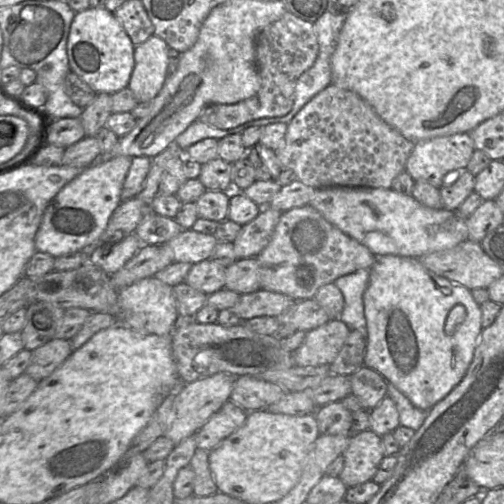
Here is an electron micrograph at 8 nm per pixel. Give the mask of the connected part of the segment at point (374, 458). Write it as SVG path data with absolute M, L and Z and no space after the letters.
M371 430L353 433L342 455L344 467L338 477L348 488L370 481L385 456L382 436Z

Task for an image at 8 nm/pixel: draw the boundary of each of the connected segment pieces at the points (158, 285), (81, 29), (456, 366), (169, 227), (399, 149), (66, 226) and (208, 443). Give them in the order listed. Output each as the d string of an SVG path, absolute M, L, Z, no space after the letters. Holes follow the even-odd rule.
M156 277L141 279L119 290L119 313L117 324L126 325L141 334L171 336L178 319L177 301L173 287Z
M89 7L76 12L67 40L70 70L97 93L113 94L128 87L134 68L135 45L114 12L105 7Z
M377 256L369 273L369 283L363 294L367 323L364 366L379 372L415 407L429 411L462 380L473 360L483 330L481 306L474 300L470 289L435 274L414 257ZM458 305L465 308L465 316L460 324L452 326L449 314Z
M149 213L136 227L134 234L140 242L147 245L168 243L182 232L182 227L174 218Z
M330 84L294 116L282 147L275 152L283 169L293 170L300 182L314 189L337 186L389 189L394 178L405 170L414 143L385 123L355 92Z
M132 157L99 159L83 169L49 202L35 235L36 251L60 257L77 251L89 253L107 227L113 211L121 203L121 192Z
M232 400L227 401L195 433L197 448L210 452L240 428L246 421L247 415L248 412Z

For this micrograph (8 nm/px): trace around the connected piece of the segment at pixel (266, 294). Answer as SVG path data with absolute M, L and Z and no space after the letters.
M259 289L256 292L240 295L237 303L230 310L241 321L246 321L261 316L278 317L295 302L287 295Z

